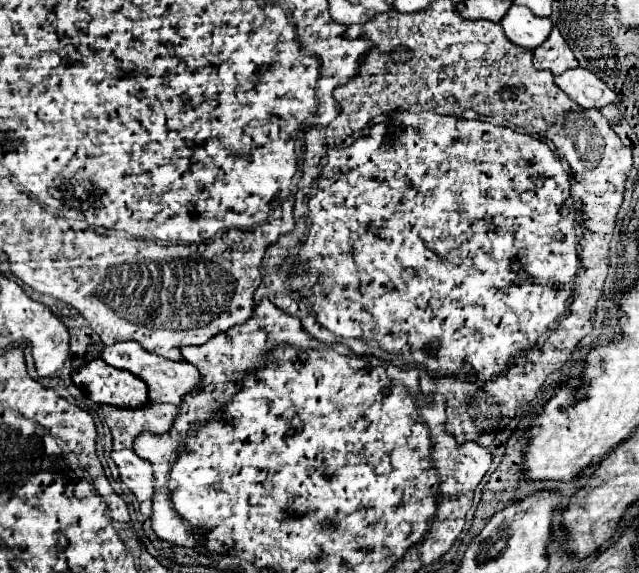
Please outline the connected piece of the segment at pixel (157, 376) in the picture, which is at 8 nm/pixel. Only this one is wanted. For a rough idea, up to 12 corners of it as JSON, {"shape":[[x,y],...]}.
{"shape":[[135,341],[105,347],[107,365],[141,377],[153,403],[179,407],[201,389],[187,361],[153,355]]}

